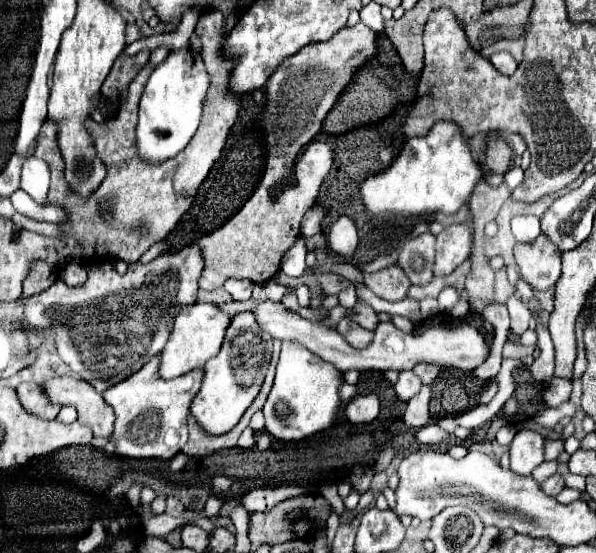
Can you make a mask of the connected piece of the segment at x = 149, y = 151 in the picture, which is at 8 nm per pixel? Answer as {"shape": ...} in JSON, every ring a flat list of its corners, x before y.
{"shape":[[187,44,177,50,169,50,167,58,151,72,147,86,139,104,139,124,137,124,137,148,139,156,149,164,165,162,177,156,193,138,201,116,203,104,209,90,209,72,203,62,201,48,197,44]]}

